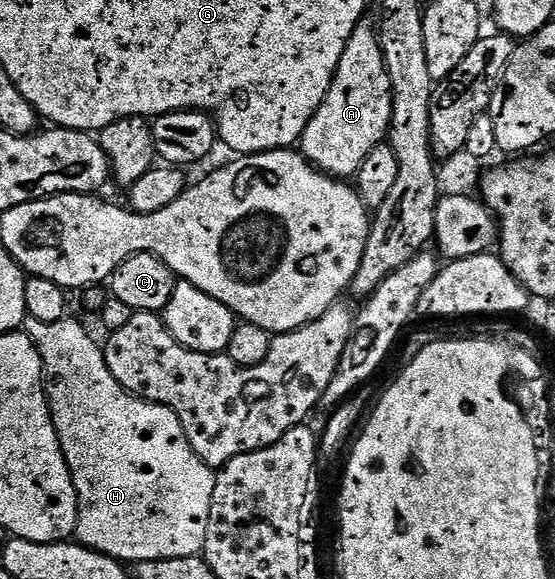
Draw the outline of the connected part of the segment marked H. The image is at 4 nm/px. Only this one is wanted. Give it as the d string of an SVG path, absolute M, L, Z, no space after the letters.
M67 319L49 325L48 323L27 320L24 329L25 332L30 334L30 338L38 348L39 355L42 356L42 371L45 380L48 382L50 414L56 427L56 435L60 439L60 447L64 451L64 459L70 468L72 483L76 487L76 495L78 496L77 544L85 545L88 549L95 549L98 553L103 553L109 557L117 557L123 563L172 560L176 553L179 557L199 556L206 547L206 532L208 531L208 519L212 511L212 491L214 490L216 473L209 465L199 459L196 451L188 443L188 439L184 435L184 427L178 416L168 407L157 405L151 401L144 401L140 397L134 397L127 389L120 387L120 383L116 383L112 371L108 371L103 346L99 342L98 345L94 342L93 335L80 322Z

